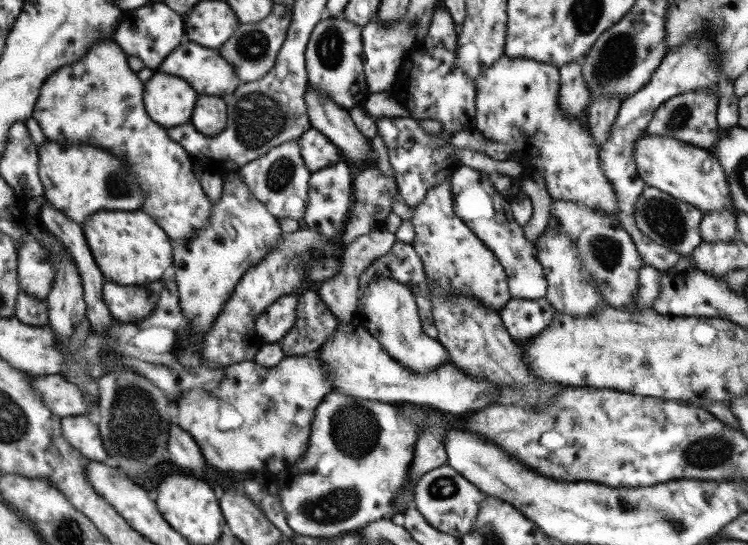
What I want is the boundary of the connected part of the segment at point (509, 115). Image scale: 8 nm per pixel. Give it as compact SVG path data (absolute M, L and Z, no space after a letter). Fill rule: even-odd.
M502 56L476 78L474 85L476 97L473 127L483 137L488 140L497 140L497 142L509 142L511 128L513 128L513 136L519 134L525 140L527 147L535 146L539 150L541 158L537 160L537 169L533 170L543 170L541 176L550 198L578 202L591 210L600 210L611 218L618 218L616 196L600 169L596 142L593 141L593 137L585 125L579 124L578 116L568 116L558 107L559 77L557 65L535 62L529 58Z

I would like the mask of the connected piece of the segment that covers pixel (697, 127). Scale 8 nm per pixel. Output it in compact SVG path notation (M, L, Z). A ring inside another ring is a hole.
M692 90L679 94L673 98L668 98L662 102L652 114L646 126L646 134L651 136L668 136L681 142L686 142L693 146L709 151L714 147L718 139L719 126L716 123L717 99L714 96L716 90Z

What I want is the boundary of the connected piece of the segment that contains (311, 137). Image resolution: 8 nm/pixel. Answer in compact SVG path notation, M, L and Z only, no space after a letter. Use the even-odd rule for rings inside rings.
M310 126L296 141L300 148L301 159L310 173L342 160L338 148L316 128Z

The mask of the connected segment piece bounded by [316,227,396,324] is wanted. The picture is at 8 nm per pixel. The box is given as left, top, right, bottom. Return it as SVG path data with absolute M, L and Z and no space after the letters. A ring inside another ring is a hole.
M375 228L369 234L358 236L345 247L341 249L340 269L333 278L322 281L321 286L316 291L319 298L325 303L329 312L336 318L339 324L355 321L356 306L358 305L358 276L361 271L371 264L376 258L387 254L391 247L396 243L392 233L385 228Z

